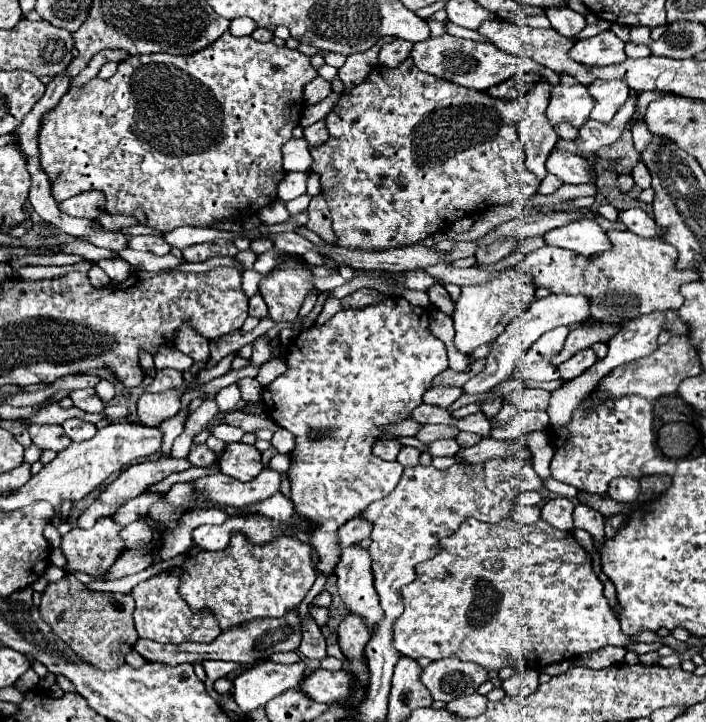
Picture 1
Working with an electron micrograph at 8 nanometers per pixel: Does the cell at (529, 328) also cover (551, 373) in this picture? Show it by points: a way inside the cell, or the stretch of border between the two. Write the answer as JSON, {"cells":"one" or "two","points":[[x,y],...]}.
{"cells":"two","points":[[526,353],[526,351],[528,351],[528,349],[542,335],[544,335],[544,333],[547,333],[548,331],[555,329],[556,327],[568,327]]}

